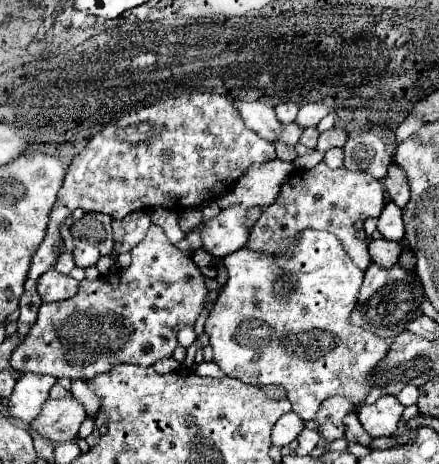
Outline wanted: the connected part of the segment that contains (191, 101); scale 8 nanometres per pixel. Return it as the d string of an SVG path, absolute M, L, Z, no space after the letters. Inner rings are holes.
M184 94L168 98L120 118L112 126L106 126L78 156L74 156L66 180L58 192L58 202L50 214L46 238L32 256L24 294L20 298L16 346L22 344L26 332L38 318L42 298L36 290L36 282L48 268L56 266L62 244L60 226L76 208L98 210L116 220L122 220L132 212L144 212L158 206L184 212L186 208L198 208L218 200L230 190L230 184L234 184L236 178L244 176L252 164L266 164L274 158L274 144L246 128L234 100L220 94ZM196 142L214 146L210 146L210 152L204 152L202 146L196 148ZM196 152L202 152L202 176L198 184Z

